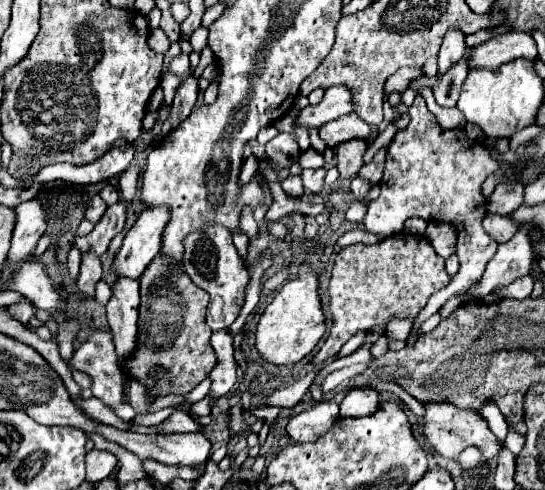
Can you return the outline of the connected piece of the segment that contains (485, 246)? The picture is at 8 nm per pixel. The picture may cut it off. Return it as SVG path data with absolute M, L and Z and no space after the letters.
M417 95L412 106L408 108L410 122L405 130L396 133L387 147L386 166L382 176L382 194L378 200L368 204L368 212L364 216L364 226L368 232L376 236L394 236L400 234L404 222L412 216L420 216L428 222L440 220L454 224L458 230L458 250L456 256L460 260L458 274L450 280L450 284L436 292L426 308L418 314L414 330L440 306L456 296L468 294L468 288L478 282L484 274L488 260L496 254L498 242L486 234L482 228L482 220L486 216L486 198L480 192L482 182L498 170L498 162L490 156L488 148L476 140L470 140L462 128L444 130L436 116L428 110L425 100Z

